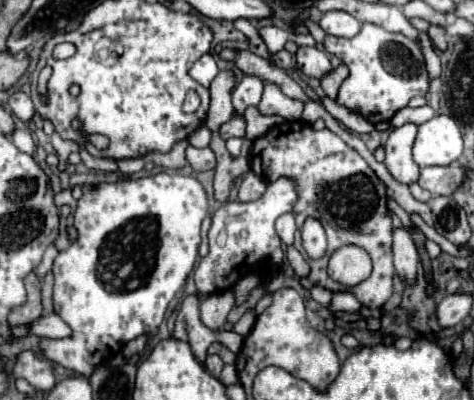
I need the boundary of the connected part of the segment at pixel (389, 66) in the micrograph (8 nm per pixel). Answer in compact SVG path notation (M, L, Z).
M363 24L361 32L353 38L329 36L325 40L325 48L349 68L349 78L341 84L337 102L365 118L381 114L383 122L389 122L391 116L407 106L413 96L425 96L429 90L421 48L415 40L403 34L387 32L375 24Z

